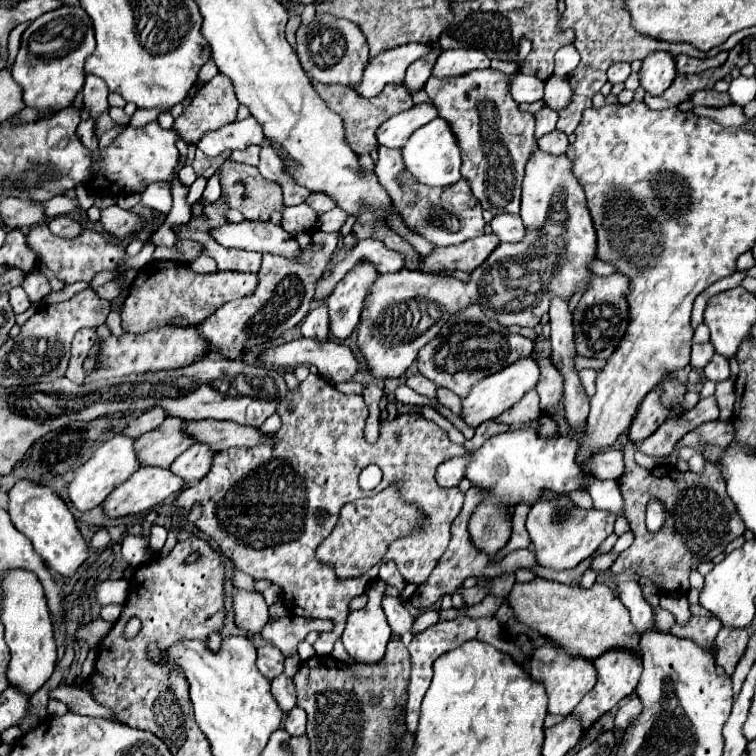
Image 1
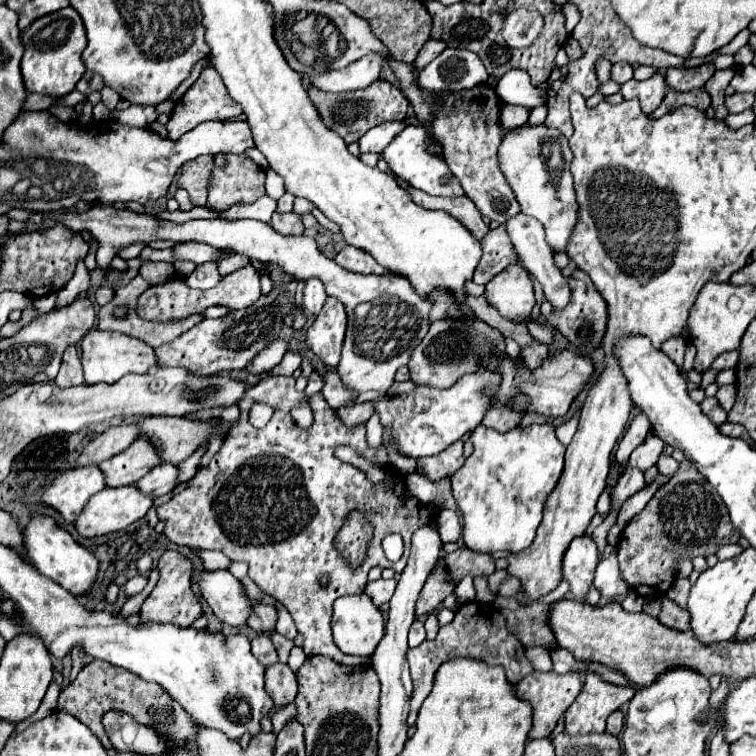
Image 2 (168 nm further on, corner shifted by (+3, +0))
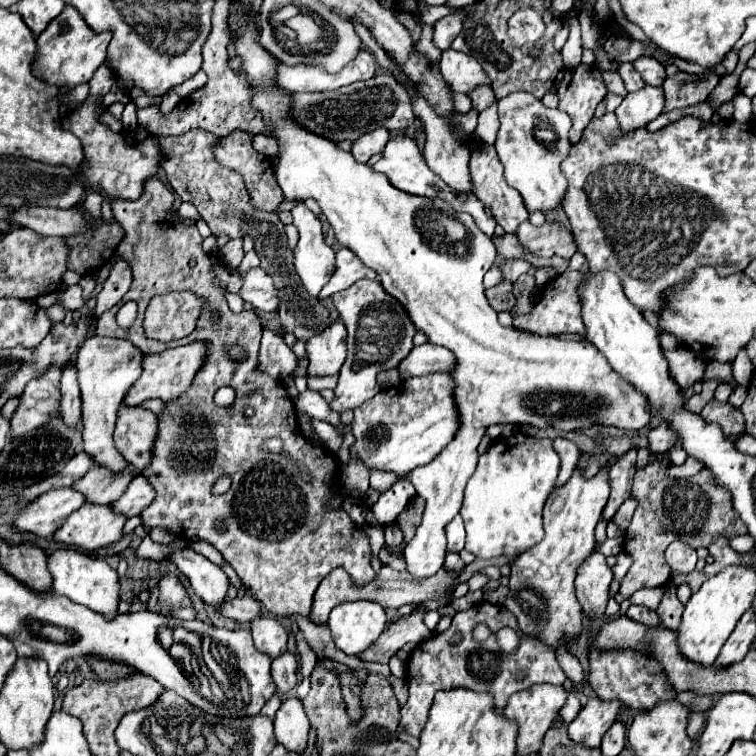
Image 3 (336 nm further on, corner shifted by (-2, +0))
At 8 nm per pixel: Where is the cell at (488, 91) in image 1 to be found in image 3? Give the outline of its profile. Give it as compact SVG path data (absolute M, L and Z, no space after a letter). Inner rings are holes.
M480 143L478 147L472 149L472 157L470 157L470 175L472 175L472 183L474 183L474 195L486 205L490 207L494 219L502 225L502 229L506 233L516 233L518 225L522 221L528 219L528 211L524 207L524 201L522 197L518 195L516 189L512 189L504 175L502 175L502 165L498 161L498 155L496 155L496 149L494 145L486 145L486 143Z

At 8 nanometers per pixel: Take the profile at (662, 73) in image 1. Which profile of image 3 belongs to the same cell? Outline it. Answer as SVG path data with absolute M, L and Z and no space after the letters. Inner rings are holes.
M646 85L640 91L628 93L620 107L616 109L616 117L622 133L636 131L646 127L652 119L656 119L664 109L664 95L660 87Z

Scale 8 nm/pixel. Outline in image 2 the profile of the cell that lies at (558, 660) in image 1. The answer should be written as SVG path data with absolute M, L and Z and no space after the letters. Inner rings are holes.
M533 671L531 675L527 675L525 679L521 679L515 685L517 697L525 699L533 705L533 729L529 731L529 739L537 739L537 737L549 737L551 731L555 729L559 717L567 711L567 707L577 699L577 695L583 689L583 679L581 673L577 671L569 671L565 675L559 675L555 671Z

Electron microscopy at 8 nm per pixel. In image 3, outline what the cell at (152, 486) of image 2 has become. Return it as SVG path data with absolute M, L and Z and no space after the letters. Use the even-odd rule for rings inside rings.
M138 475L130 481L126 493L112 503L112 509L114 513L126 515L126 519L130 519L134 515L140 515L142 509L148 507L152 499L154 499L154 487L148 483L144 475Z

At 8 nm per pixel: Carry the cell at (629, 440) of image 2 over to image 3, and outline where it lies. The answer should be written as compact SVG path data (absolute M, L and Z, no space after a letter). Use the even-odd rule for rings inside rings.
M636 449L628 451L624 457L620 457L608 471L612 491L610 491L610 499L604 507L604 513L602 513L602 519L606 523L612 521L618 507L630 497L630 485L632 485L634 473L636 473Z

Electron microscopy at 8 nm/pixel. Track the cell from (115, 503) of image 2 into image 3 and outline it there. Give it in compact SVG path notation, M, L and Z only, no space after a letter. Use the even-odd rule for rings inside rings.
M84 503L64 521L62 527L58 527L58 531L52 535L52 541L62 543L64 547L96 551L120 541L124 523L126 517L114 515L110 505Z

